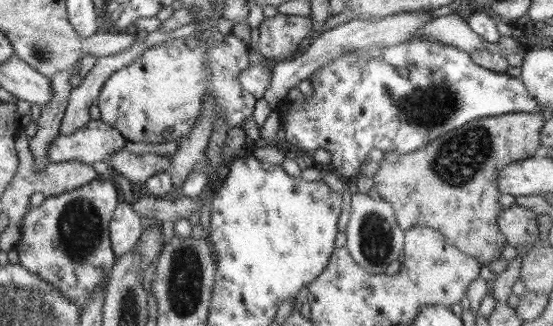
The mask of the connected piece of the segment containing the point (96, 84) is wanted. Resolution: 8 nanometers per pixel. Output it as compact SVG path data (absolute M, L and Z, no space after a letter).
M136 41L126 51L97 58L92 69L83 78L82 83L71 89L60 133L72 135L85 123L88 123L91 120L89 107L96 103L104 82L116 70L122 69L138 59L146 47L144 42Z

